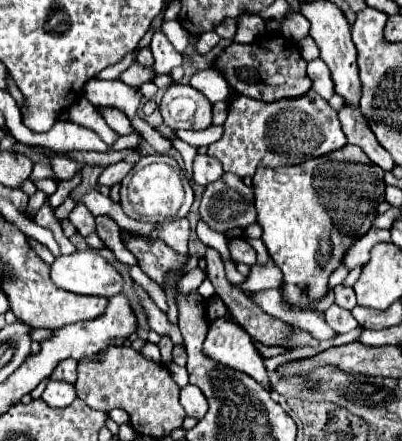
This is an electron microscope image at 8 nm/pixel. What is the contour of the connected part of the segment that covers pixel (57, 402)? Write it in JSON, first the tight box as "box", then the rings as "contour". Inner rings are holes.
{"box":[42,379,76,409],"contour":[[[52,379],[48,381],[48,385],[42,393],[42,401],[52,409],[68,407],[74,399],[76,399],[74,387],[68,387],[68,383],[54,383]]]}

